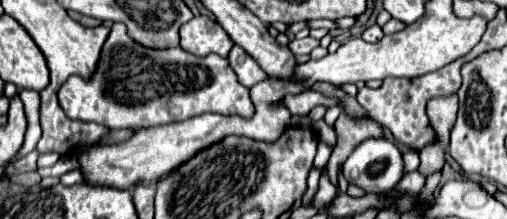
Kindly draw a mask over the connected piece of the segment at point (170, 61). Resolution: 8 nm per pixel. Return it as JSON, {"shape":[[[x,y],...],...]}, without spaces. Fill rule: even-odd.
{"shape":[[[114,23],[112,31],[102,47],[100,61],[96,65],[96,71],[90,79],[82,79],[78,75],[72,75],[62,89],[58,91],[60,107],[70,119],[78,119],[84,123],[98,123],[108,129],[130,129],[140,131],[156,125],[176,123],[184,121],[202,113],[220,113],[220,115],[240,115],[240,117],[252,117],[254,105],[250,99],[250,89],[240,85],[236,79],[236,73],[232,71],[228,59],[220,55],[208,55],[208,57],[196,57],[182,47],[168,47],[168,49],[152,49],[136,43],[128,33],[124,23]]]}

